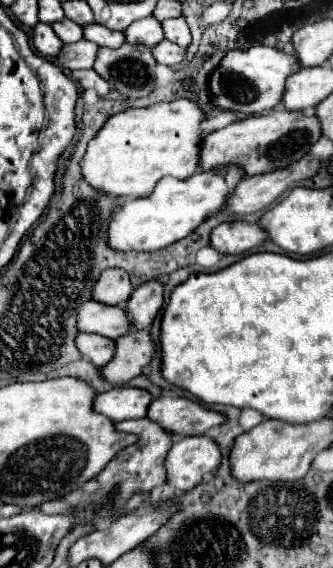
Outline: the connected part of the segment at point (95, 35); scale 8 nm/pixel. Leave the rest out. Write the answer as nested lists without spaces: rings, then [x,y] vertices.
[[[96,22],[94,24],[88,24],[84,28],[84,38],[96,42],[98,46],[108,46],[108,48],[120,48],[126,42],[126,38],[124,38],[122,32],[108,30],[106,26],[96,24]]]

